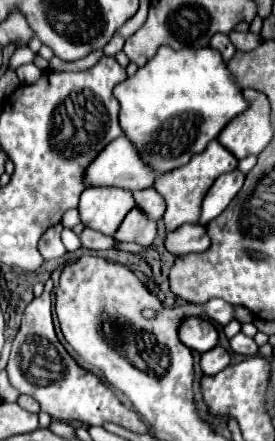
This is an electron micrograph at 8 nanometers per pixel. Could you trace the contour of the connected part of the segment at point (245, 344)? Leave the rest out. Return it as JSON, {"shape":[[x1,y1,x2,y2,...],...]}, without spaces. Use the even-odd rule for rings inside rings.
{"shape":[[238,333,230,339,230,347,234,353,240,353,240,355,256,355,258,353,258,347,254,343,252,337,246,337,244,333]]}

